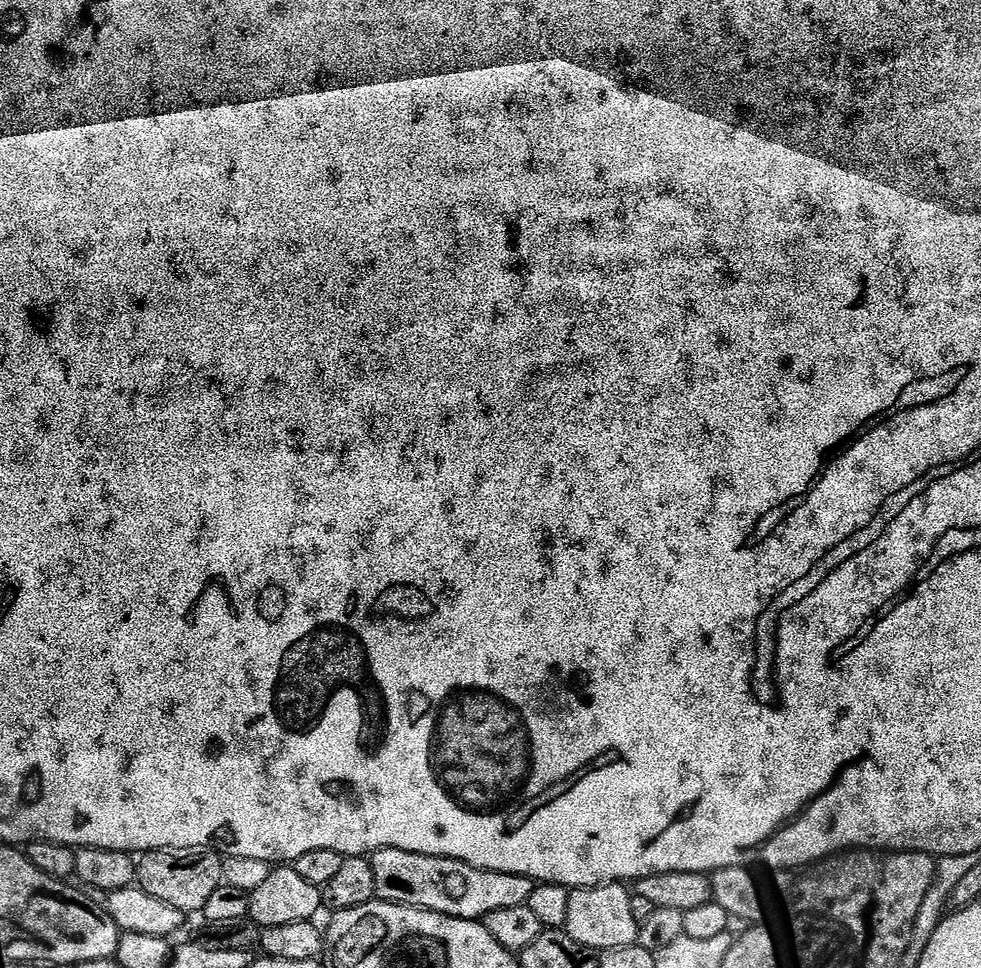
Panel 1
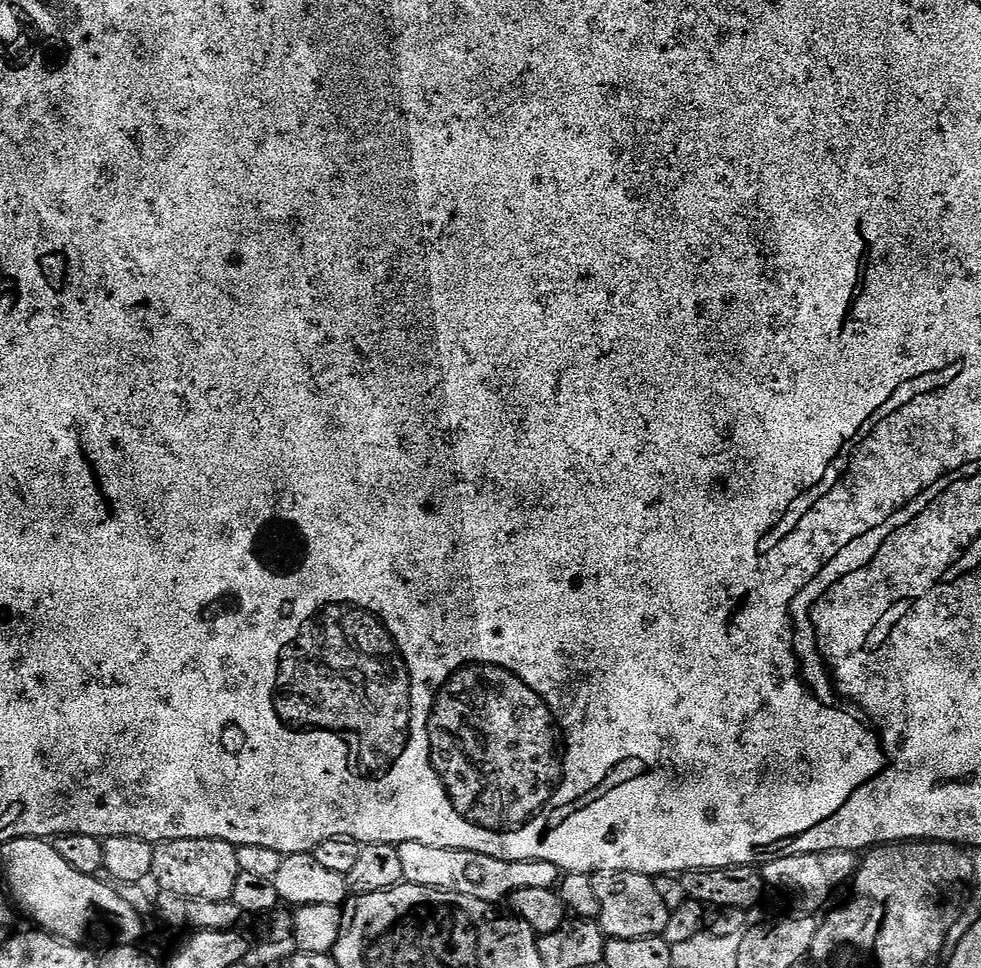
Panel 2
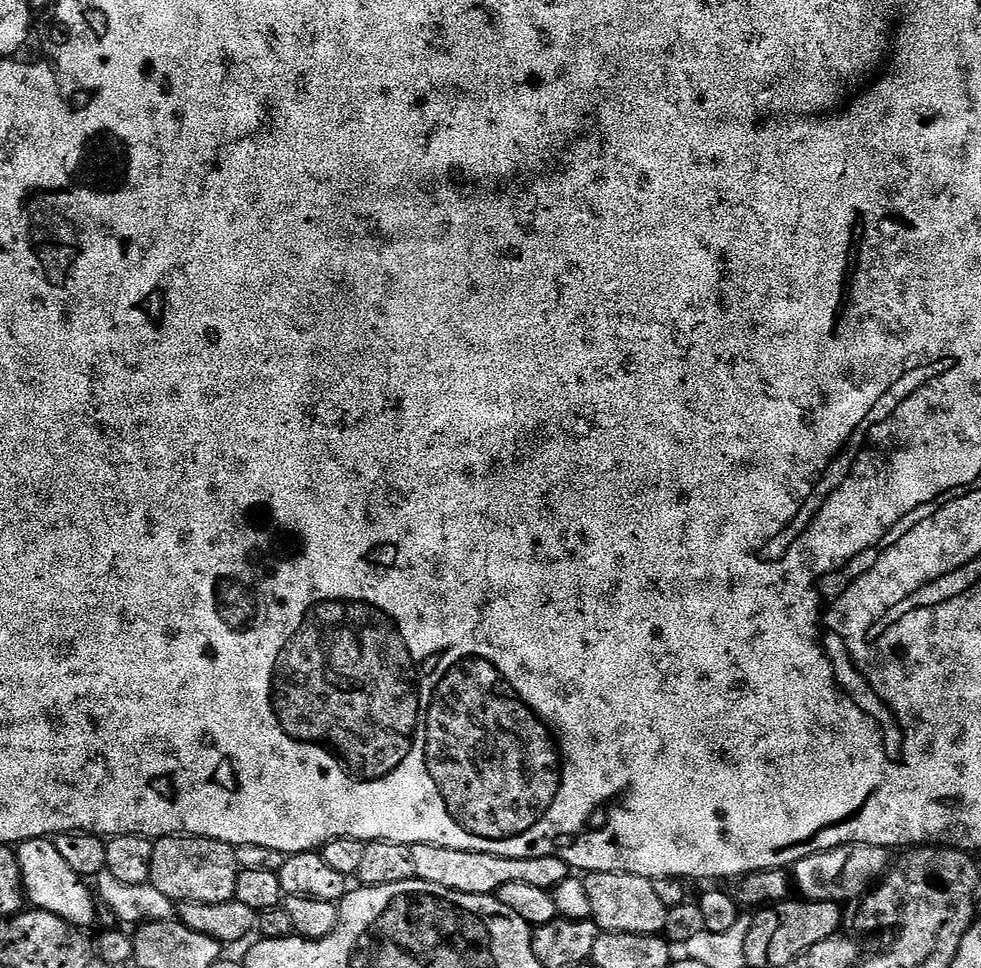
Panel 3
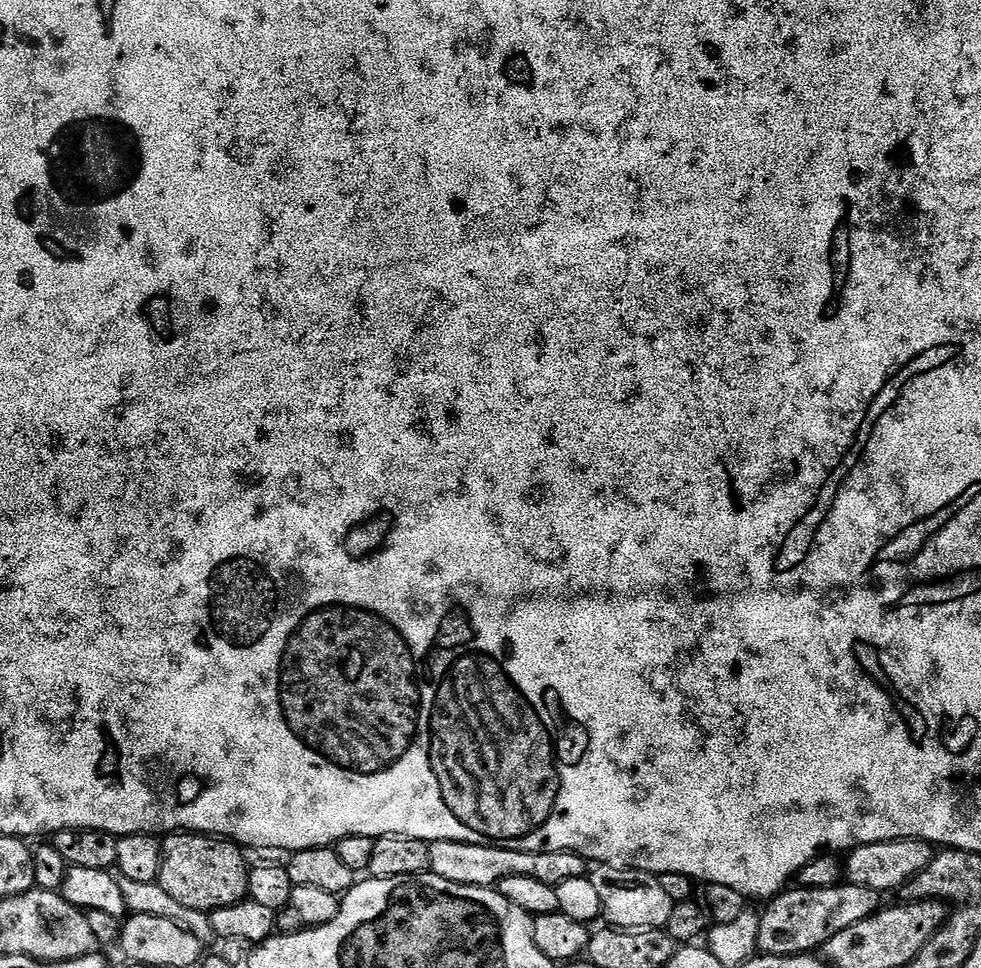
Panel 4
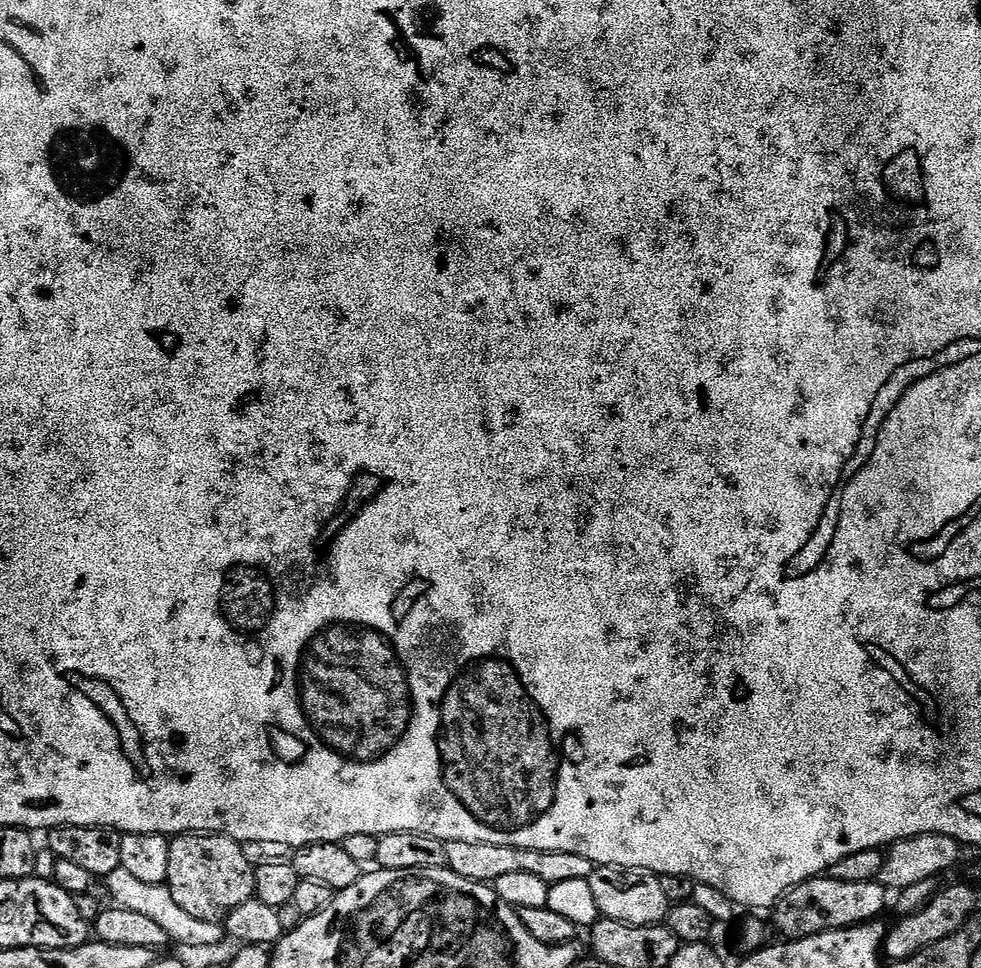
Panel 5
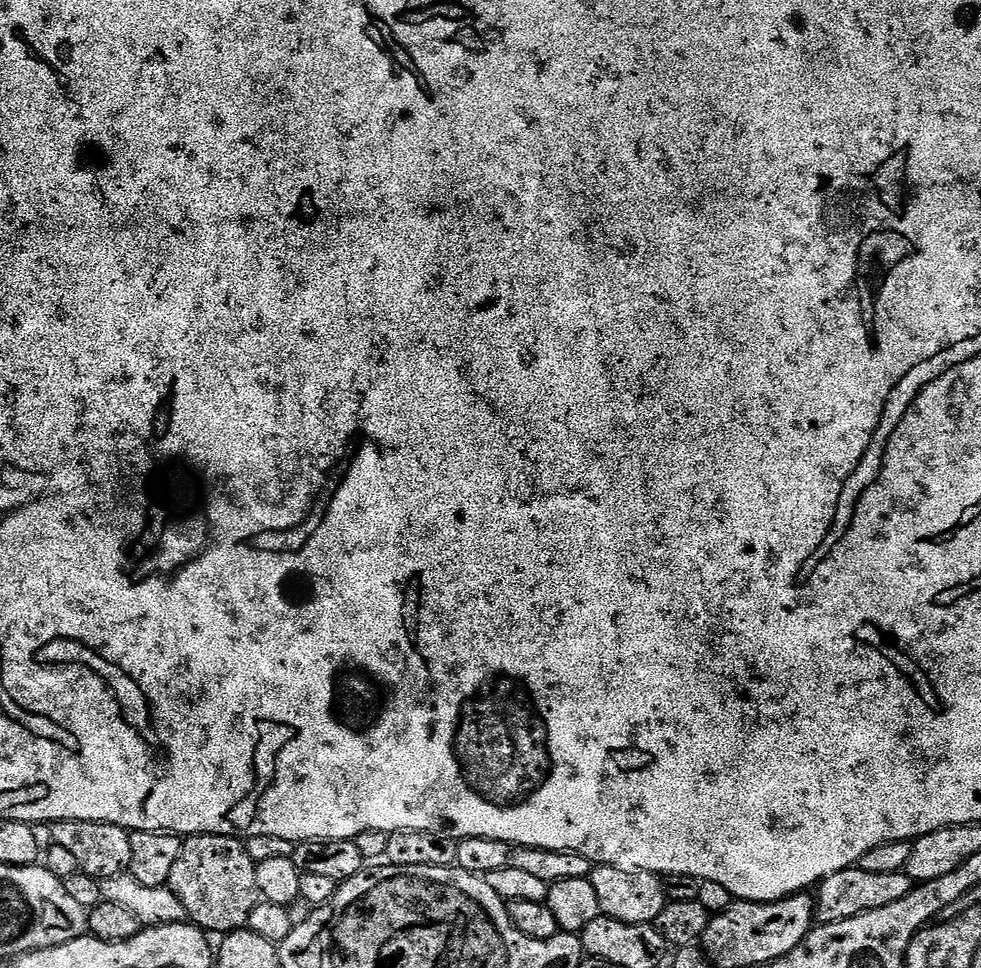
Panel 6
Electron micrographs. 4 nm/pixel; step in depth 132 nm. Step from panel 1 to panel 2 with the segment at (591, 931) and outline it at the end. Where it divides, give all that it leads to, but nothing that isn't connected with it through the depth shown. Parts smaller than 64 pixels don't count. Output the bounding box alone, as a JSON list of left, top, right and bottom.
[592,872,668,940]

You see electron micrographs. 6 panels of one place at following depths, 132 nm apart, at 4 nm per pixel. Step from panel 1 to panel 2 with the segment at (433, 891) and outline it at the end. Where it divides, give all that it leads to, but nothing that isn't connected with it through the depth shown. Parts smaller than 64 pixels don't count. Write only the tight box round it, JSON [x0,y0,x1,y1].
[398,842,562,906]

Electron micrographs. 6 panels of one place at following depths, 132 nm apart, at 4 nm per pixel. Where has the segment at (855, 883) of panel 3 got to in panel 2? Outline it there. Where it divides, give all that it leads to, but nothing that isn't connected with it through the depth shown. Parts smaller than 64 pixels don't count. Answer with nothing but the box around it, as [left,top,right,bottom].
[763,850,858,918]

